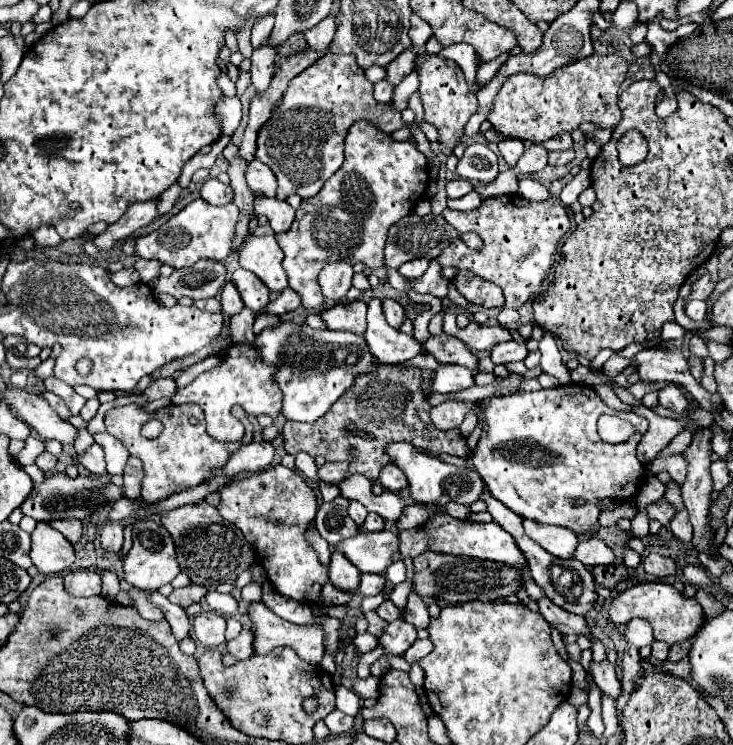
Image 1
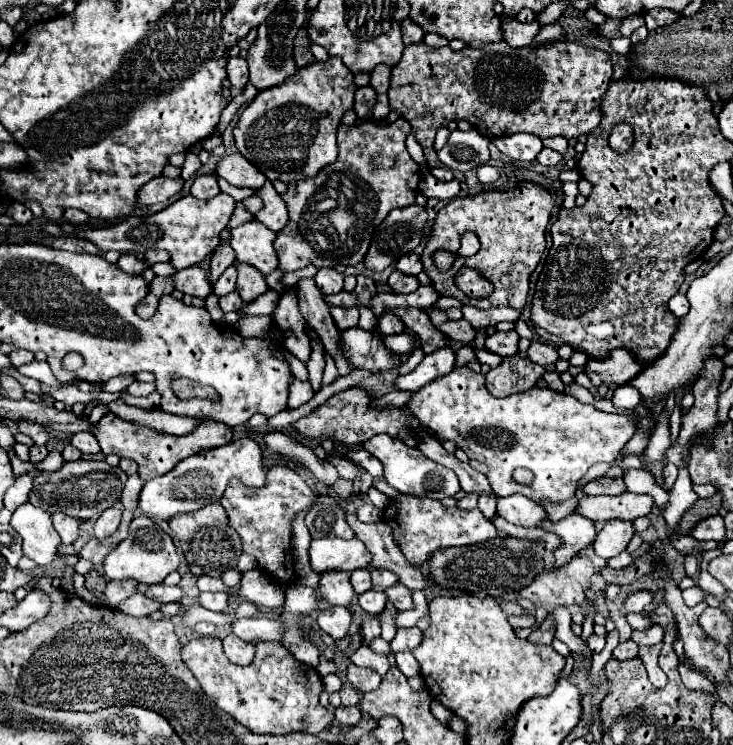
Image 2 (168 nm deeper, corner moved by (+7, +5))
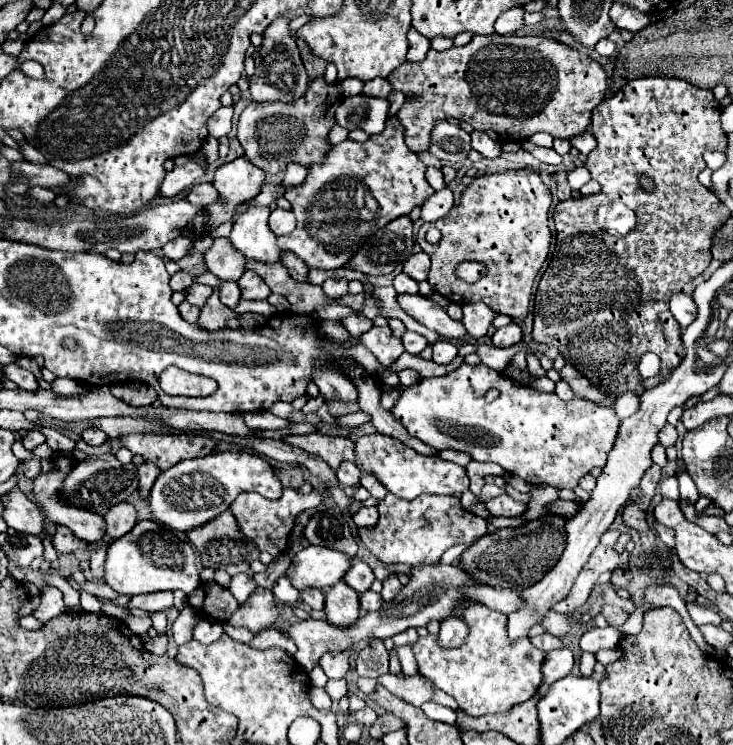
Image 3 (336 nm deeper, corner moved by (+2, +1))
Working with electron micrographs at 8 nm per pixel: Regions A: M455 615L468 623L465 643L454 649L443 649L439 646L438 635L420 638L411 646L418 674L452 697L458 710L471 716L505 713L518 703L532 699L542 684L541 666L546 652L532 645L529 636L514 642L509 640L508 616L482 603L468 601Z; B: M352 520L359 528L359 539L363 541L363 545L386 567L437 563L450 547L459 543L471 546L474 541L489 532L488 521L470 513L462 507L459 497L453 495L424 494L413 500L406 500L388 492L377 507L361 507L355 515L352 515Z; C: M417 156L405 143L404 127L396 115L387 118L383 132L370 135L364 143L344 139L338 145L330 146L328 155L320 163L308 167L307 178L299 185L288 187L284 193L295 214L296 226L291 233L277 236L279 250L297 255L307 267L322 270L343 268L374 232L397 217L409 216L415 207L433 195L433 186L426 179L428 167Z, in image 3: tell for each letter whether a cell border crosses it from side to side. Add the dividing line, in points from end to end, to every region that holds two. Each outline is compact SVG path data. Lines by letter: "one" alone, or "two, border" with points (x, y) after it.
A: one
B: two, border (377, 507), (378, 518), (376, 523), (359, 528)
C: one

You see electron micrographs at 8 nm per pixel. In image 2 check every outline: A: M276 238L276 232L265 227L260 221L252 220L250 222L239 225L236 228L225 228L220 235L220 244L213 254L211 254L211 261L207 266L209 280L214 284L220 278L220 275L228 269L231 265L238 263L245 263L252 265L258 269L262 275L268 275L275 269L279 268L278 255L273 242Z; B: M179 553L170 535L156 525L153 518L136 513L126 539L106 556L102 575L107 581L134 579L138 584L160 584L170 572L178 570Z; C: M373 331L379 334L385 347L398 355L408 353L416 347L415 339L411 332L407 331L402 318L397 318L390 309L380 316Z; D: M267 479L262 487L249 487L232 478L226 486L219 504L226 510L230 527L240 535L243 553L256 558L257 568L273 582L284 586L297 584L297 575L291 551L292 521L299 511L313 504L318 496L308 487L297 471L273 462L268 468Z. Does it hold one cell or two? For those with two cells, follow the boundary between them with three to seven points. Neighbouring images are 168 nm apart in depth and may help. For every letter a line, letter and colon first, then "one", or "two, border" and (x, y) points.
A: two, border (231, 230), (229, 245), (233, 250), (236, 261)
B: one
C: two, border (378, 325), (378, 328), (387, 334), (406, 331)
D: one

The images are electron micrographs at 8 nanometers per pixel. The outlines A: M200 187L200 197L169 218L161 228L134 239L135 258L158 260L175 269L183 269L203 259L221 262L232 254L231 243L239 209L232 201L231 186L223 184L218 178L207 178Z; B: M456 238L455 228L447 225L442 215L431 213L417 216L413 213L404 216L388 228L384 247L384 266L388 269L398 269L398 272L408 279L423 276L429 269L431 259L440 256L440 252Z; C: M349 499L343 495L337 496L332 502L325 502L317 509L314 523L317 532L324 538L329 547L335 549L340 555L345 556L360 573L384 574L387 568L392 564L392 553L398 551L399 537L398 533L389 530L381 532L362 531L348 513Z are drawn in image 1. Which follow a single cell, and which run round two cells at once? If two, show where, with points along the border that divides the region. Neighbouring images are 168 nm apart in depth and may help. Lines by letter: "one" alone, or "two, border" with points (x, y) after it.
A: two, border (200, 197), (215, 205), (232, 201)
B: two, border (429, 261), (425, 257), (416, 257), (402, 263), (397, 268)
C: two, border (362, 531), (341, 539), (332, 547)

